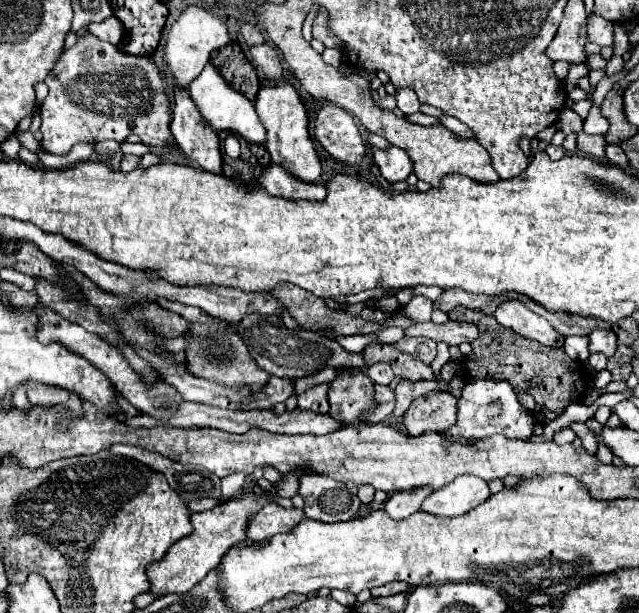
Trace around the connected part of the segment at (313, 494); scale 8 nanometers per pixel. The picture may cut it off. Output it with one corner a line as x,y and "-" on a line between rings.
313,474
303,476
299,496
305,500
305,516
319,522
347,522
357,516
361,506
345,484

